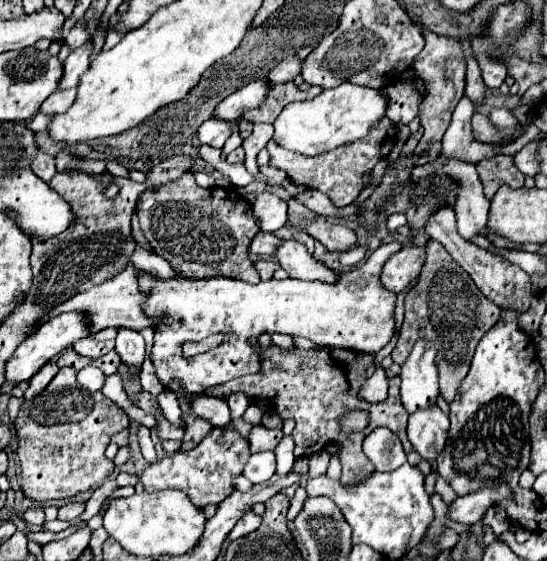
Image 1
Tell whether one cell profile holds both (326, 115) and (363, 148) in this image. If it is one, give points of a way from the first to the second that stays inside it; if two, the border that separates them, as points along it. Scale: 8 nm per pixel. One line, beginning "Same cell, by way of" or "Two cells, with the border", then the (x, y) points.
Two cells, with the border (282, 147), (291, 152), (315, 157), (326, 154), (331, 150), (337, 150), (338, 147), (349, 145), (355, 140), (367, 138), (370, 131), (379, 125)

